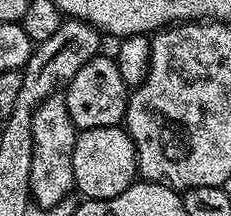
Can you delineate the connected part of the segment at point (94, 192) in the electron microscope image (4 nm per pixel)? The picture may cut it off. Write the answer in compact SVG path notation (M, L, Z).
M96 126L92 130L81 130L72 150L72 178L74 187L88 200L107 200L124 194L128 186L135 183L139 175L136 146L125 127Z

